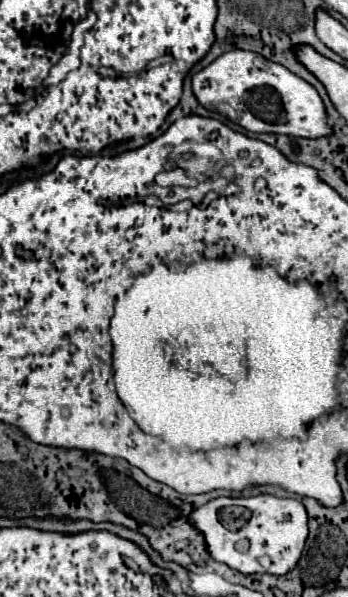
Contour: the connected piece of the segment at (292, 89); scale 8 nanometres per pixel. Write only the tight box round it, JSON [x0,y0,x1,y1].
[192,51,330,137]

